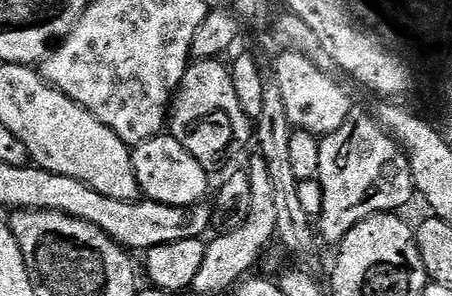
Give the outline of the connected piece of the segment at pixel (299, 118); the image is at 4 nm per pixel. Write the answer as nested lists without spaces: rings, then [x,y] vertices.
[[[286,48],[283,54],[274,62],[274,78],[273,81],[278,87],[278,91],[282,93],[284,100],[284,112],[288,112],[288,120],[295,131],[305,132],[308,134],[317,134],[325,136],[336,132],[336,128],[340,128],[352,117],[350,110],[350,94],[333,78],[330,74],[325,74],[316,63],[310,62],[310,58],[306,54],[301,54],[301,49]]]

